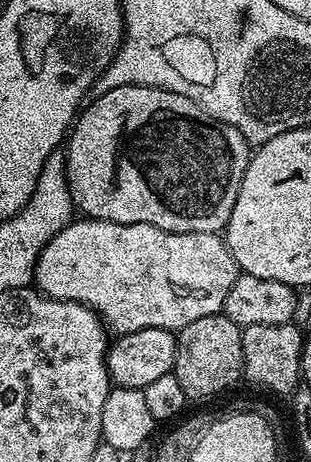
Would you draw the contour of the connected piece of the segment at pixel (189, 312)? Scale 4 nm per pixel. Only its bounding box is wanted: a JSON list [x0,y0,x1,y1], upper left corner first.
[35,219,239,333]

